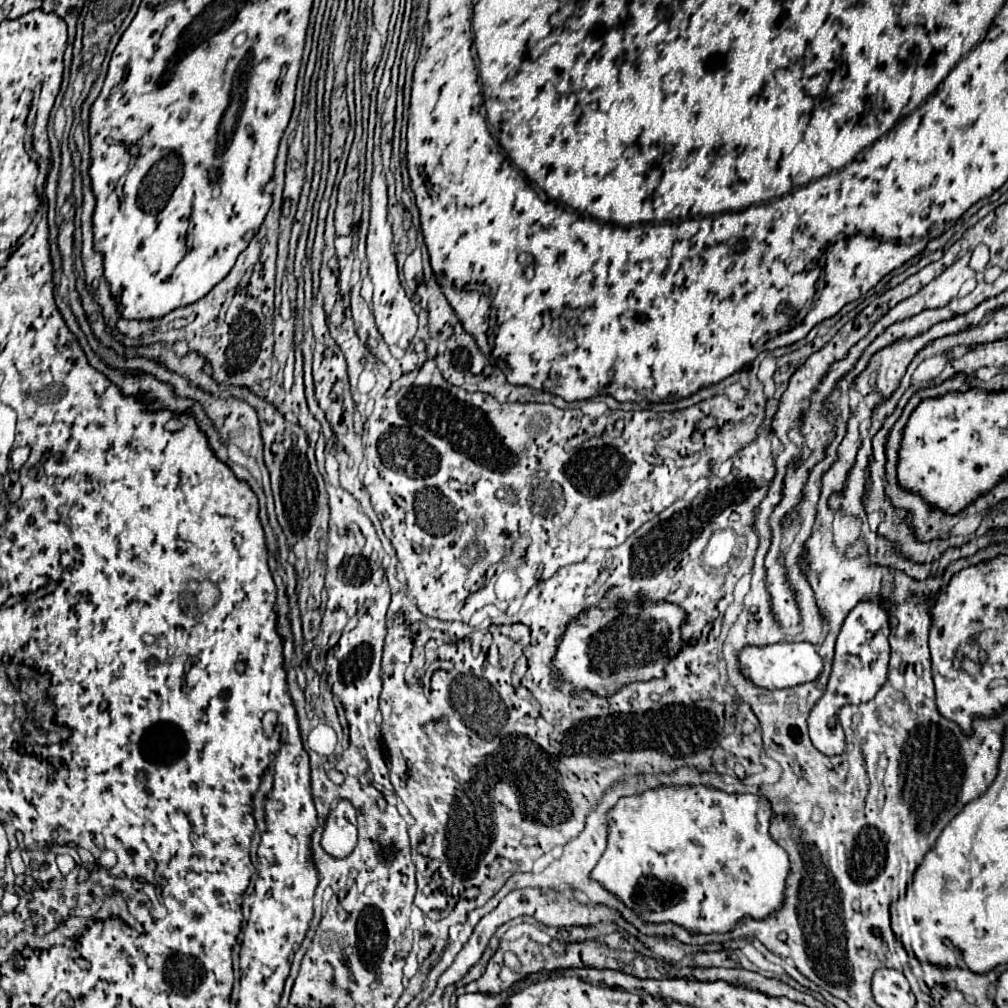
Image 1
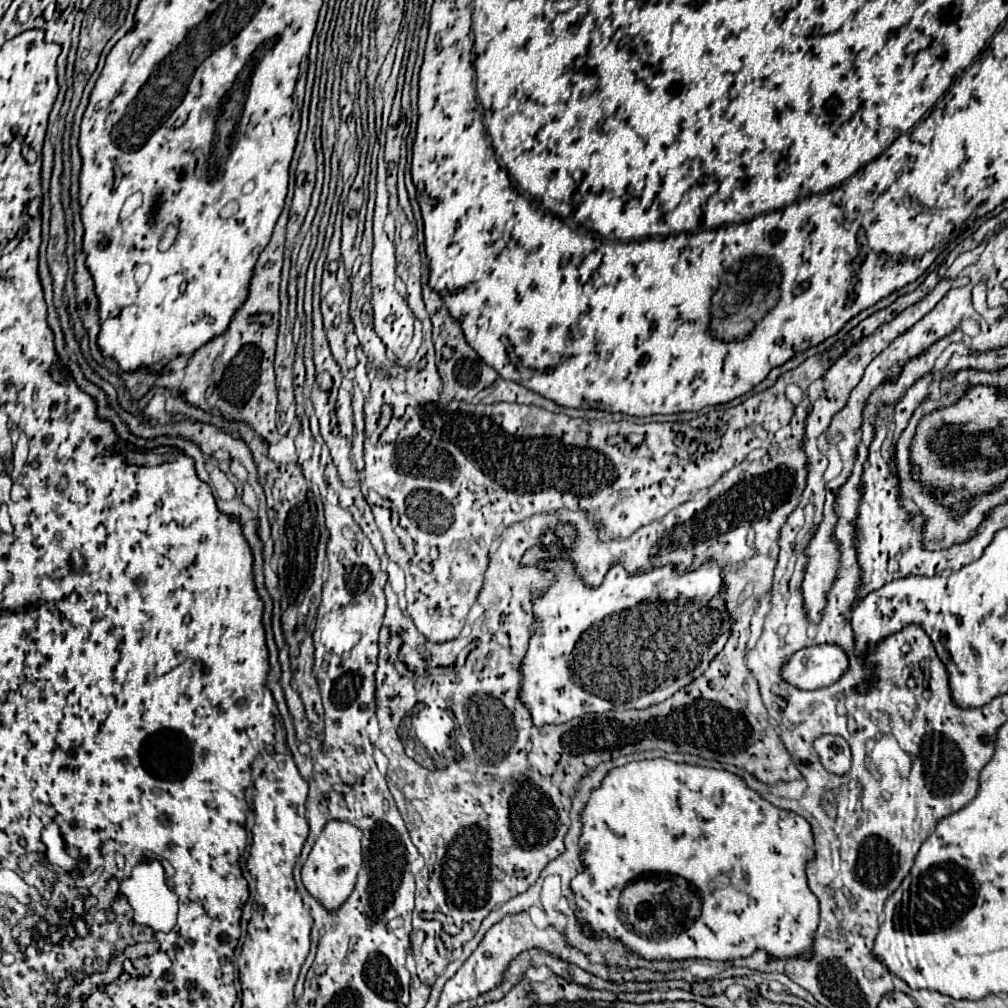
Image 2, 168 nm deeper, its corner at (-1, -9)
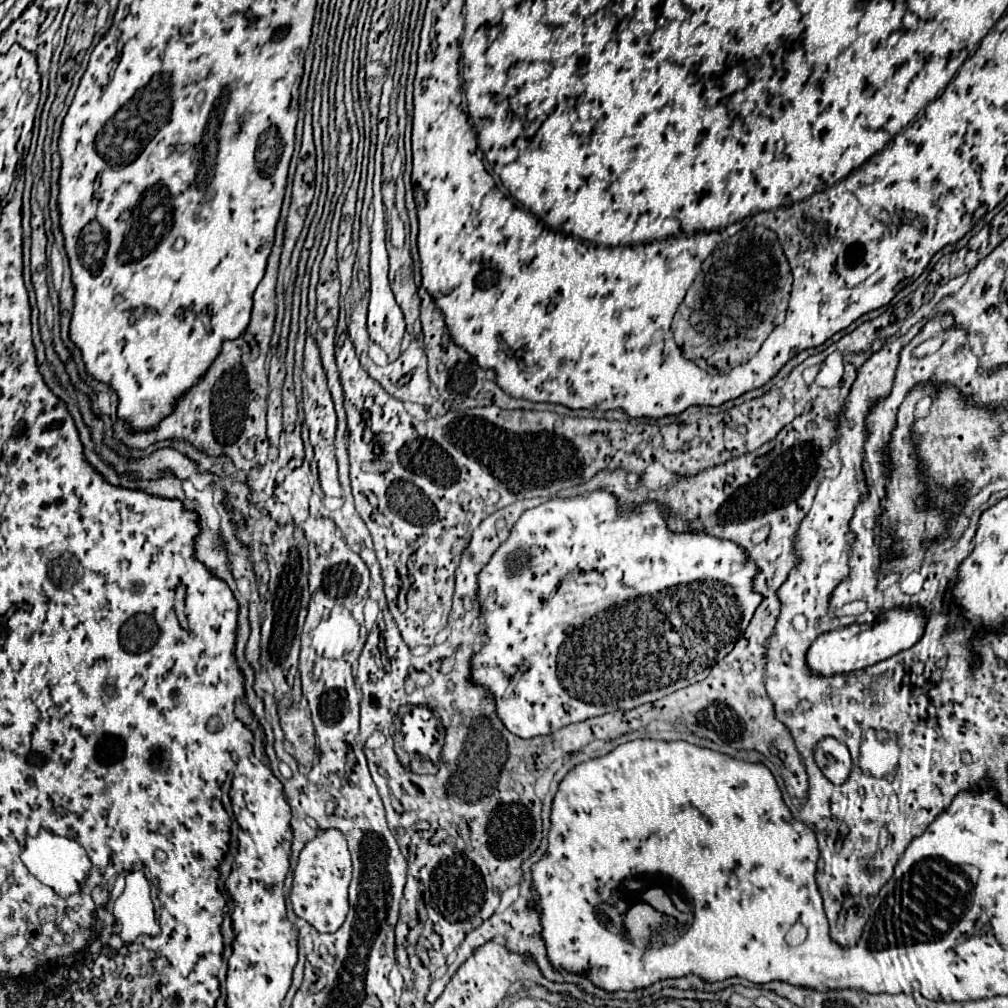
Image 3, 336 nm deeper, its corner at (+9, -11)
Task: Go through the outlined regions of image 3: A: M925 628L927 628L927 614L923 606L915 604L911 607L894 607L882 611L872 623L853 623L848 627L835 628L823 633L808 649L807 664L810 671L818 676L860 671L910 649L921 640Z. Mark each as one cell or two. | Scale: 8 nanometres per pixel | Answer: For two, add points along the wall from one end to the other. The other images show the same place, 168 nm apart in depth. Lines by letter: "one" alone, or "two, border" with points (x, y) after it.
A: one

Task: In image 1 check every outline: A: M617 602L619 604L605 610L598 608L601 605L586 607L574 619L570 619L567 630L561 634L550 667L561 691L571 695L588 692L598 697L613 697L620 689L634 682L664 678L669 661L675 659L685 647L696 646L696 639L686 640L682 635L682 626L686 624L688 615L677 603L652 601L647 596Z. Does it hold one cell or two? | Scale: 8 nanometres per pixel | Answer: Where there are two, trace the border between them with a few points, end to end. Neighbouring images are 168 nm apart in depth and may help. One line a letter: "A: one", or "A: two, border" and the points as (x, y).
A: one

